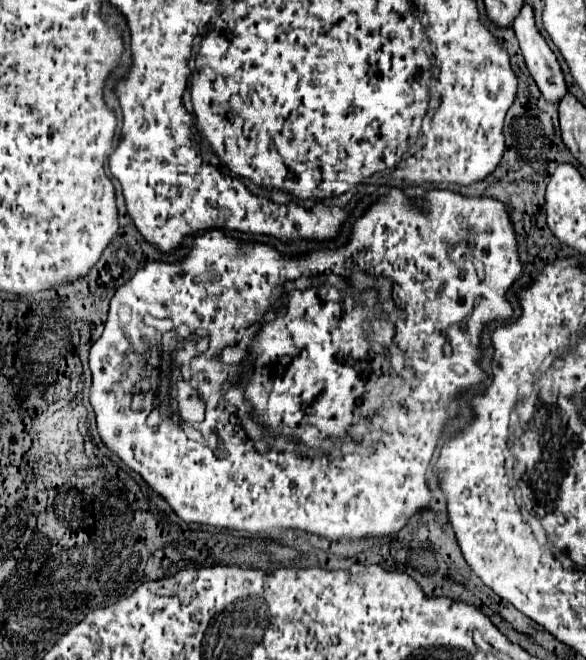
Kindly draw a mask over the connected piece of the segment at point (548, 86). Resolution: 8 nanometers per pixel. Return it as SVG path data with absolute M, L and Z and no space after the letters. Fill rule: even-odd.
M524 3L520 15L514 19L512 29L520 41L520 49L522 49L526 67L528 67L532 79L536 81L542 97L548 103L558 105L566 97L568 85L564 81L564 75L562 75L562 69L558 65L554 51L548 47L548 43L536 29L534 11L530 5Z

